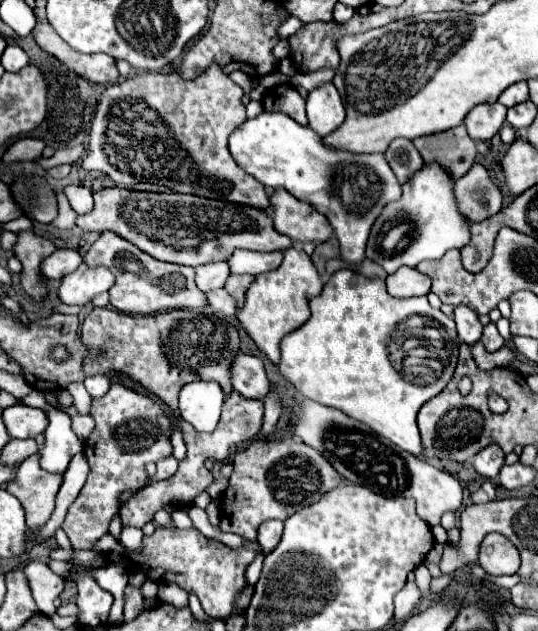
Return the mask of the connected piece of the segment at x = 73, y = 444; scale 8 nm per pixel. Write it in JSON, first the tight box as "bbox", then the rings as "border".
{"bbox":[21,392,83,474],"border":[[[31,392],[21,400],[27,406],[39,406],[49,416],[49,426],[45,430],[45,446],[39,450],[39,466],[51,474],[65,474],[71,458],[81,452],[83,442],[71,430],[71,418],[49,406],[41,392]]]}

